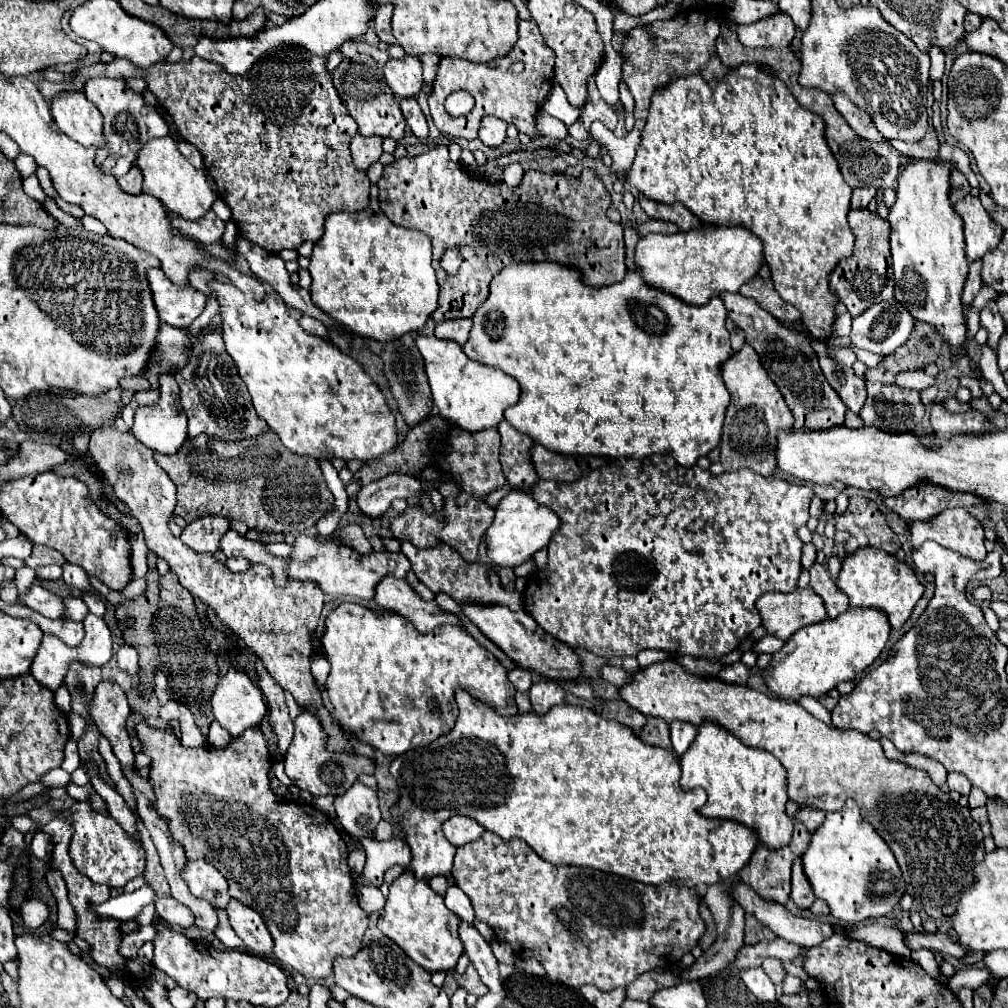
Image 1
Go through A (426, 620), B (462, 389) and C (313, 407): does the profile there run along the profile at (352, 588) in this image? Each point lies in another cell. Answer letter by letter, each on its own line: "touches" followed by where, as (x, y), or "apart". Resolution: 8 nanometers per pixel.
A: touches (383, 579)
B: apart
C: apart

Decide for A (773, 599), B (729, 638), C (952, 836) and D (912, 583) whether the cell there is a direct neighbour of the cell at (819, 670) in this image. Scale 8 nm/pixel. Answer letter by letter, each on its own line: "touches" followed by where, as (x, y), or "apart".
A: touches (806, 626)
B: apart
C: touches (785, 699)
D: touches (878, 609)

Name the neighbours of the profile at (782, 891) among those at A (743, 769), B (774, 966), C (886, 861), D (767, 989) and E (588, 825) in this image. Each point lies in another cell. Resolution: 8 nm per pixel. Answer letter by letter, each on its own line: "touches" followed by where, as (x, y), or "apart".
A: touches (783, 845)
B: apart
C: touches (808, 844)
D: apart
E: touches (749, 859)

